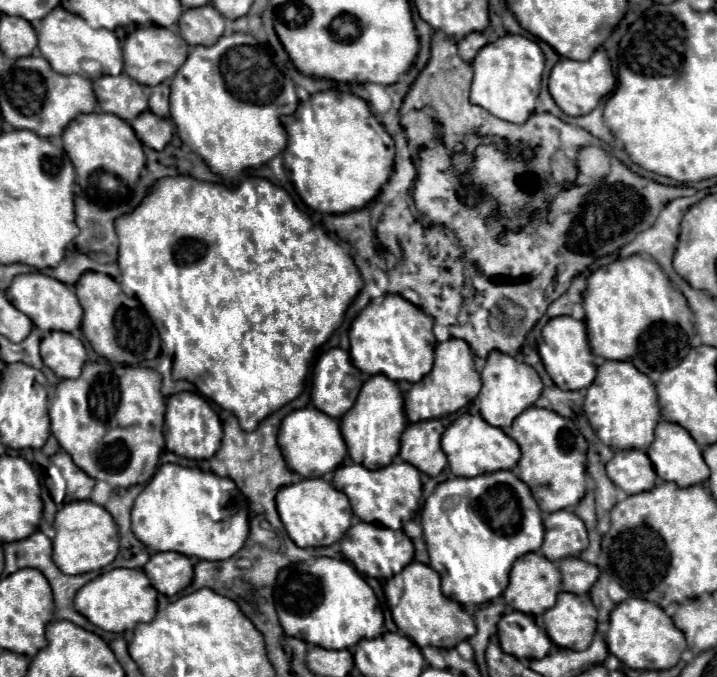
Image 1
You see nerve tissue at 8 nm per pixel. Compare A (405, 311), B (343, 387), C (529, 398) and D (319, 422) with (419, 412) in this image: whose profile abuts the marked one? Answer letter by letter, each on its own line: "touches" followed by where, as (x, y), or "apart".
A: touches (431, 368)
B: apart
C: touches (480, 387)
D: apart

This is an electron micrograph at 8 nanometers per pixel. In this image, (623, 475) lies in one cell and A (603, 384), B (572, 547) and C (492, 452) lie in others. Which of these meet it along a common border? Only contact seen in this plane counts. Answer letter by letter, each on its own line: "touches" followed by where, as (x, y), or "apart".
A: touches (630, 449)
B: apart
C: apart

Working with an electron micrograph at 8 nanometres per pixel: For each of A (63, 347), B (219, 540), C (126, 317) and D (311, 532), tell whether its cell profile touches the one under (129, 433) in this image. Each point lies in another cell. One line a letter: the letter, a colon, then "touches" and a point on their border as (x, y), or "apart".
A: touches (74, 377)
B: touches (152, 475)
C: touches (120, 363)
D: apart

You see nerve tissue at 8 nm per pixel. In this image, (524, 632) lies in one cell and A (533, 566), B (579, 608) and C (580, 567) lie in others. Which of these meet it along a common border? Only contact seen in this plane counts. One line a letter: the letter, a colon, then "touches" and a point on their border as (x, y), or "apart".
A: touches (519, 611)
B: touches (540, 627)
C: apart

